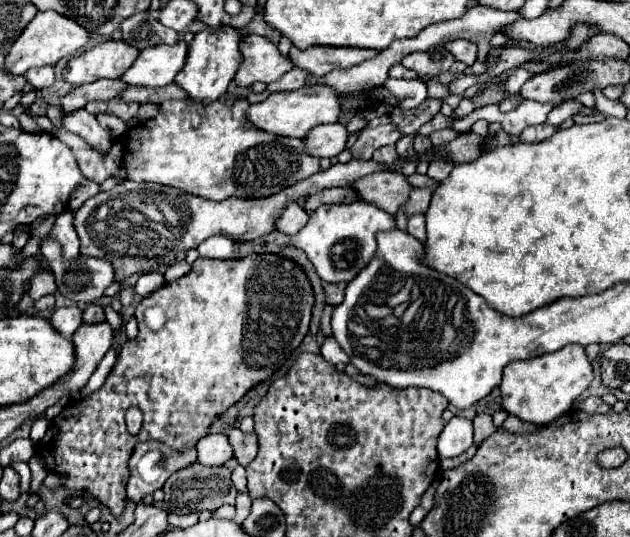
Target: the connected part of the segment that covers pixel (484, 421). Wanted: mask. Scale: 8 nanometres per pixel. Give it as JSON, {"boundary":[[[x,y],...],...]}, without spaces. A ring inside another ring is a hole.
{"boundary":[[[482,413],[482,415],[474,417],[474,445],[480,445],[494,431],[496,431],[496,427],[492,425],[492,419],[490,419],[488,413]]]}

